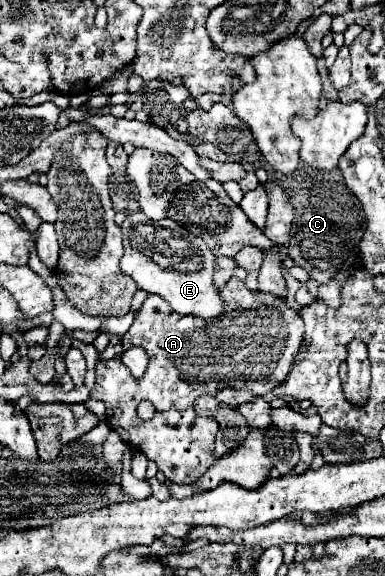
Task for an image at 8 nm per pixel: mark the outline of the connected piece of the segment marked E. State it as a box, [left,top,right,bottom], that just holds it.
[123,213,225,319]

